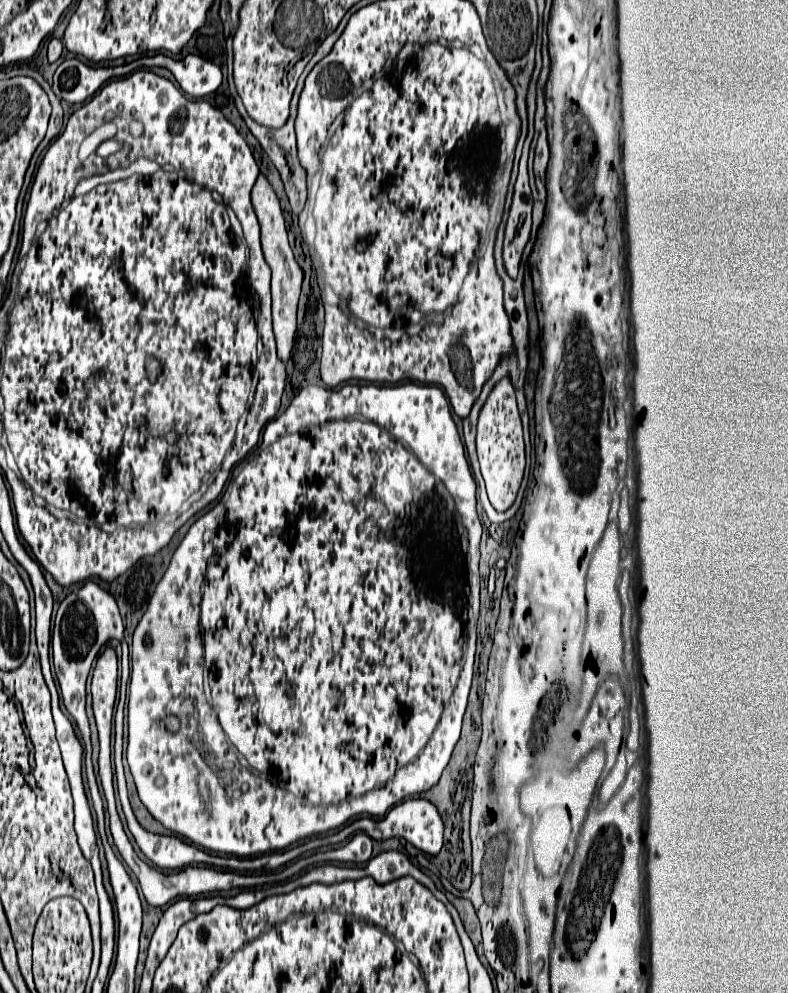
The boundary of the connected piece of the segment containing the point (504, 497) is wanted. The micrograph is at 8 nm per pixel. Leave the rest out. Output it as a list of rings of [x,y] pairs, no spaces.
[[[502,378],[492,392],[488,394],[480,416],[478,416],[478,434],[476,434],[476,446],[478,446],[478,460],[480,470],[486,482],[488,498],[496,510],[508,510],[516,498],[516,492],[522,482],[524,474],[524,440],[522,440],[522,424],[520,414],[516,406],[516,394],[510,378]]]

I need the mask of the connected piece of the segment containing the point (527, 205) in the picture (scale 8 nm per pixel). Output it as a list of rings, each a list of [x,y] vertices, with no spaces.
[[[520,164],[518,180],[514,184],[512,206],[504,230],[504,246],[502,246],[504,268],[510,278],[516,278],[518,274],[520,256],[530,238],[530,226],[532,226],[532,194],[528,186],[526,164]]]

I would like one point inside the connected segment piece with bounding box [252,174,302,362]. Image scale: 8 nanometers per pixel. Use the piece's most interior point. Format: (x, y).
(286, 274)

